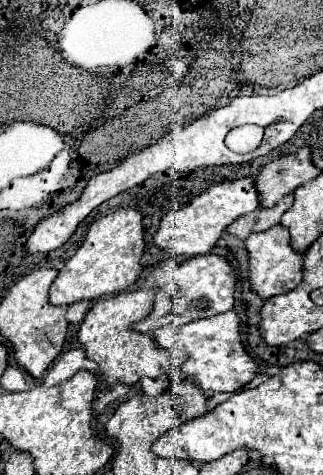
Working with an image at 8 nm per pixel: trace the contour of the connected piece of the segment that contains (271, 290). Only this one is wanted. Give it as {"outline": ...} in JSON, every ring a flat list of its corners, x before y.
{"outline":[[275,225,269,231,253,233,245,239,245,247,249,251,249,281,257,295,269,299,273,295,285,293,301,283,303,273,303,251,295,251,289,241,289,229,283,225]]}

